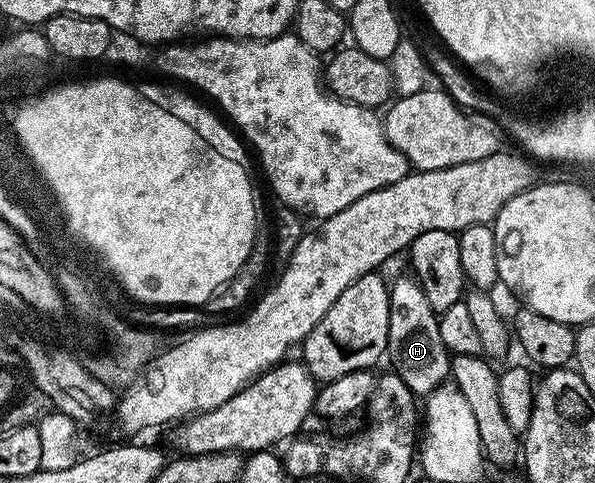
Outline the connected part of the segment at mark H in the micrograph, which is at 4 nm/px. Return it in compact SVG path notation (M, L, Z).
M406 273L389 287L390 323L387 329L388 358L403 383L417 396L427 396L451 375L451 359L438 329L439 315L428 301L417 279Z

